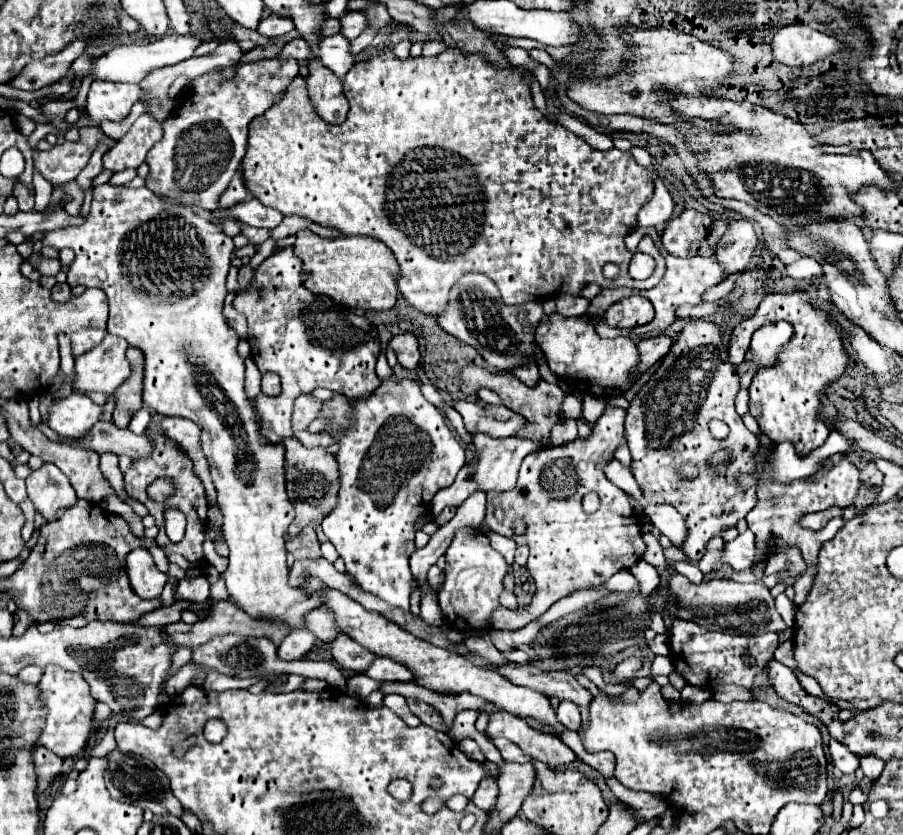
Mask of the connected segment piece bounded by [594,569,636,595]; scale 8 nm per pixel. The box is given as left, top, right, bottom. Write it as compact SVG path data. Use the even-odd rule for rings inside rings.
M622 569L618 573L614 573L606 583L602 583L600 587L594 589L610 589L610 591L624 591L628 595L636 593L636 579L628 569Z

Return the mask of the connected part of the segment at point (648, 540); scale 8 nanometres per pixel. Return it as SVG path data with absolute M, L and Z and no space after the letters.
M648 533L648 535L644 535L644 543L646 543L646 547L648 547L646 553L644 553L644 561L650 563L650 565L654 565L654 567L658 569L658 573L666 571L666 559L664 559L660 541L658 541L652 533Z

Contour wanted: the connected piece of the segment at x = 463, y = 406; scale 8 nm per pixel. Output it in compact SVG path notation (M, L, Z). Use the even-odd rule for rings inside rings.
M456 401L454 409L462 415L470 433L488 433L492 437L512 437L526 421L504 405L478 405L474 401Z

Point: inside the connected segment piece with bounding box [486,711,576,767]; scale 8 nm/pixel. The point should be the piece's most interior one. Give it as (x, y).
(546, 748)

